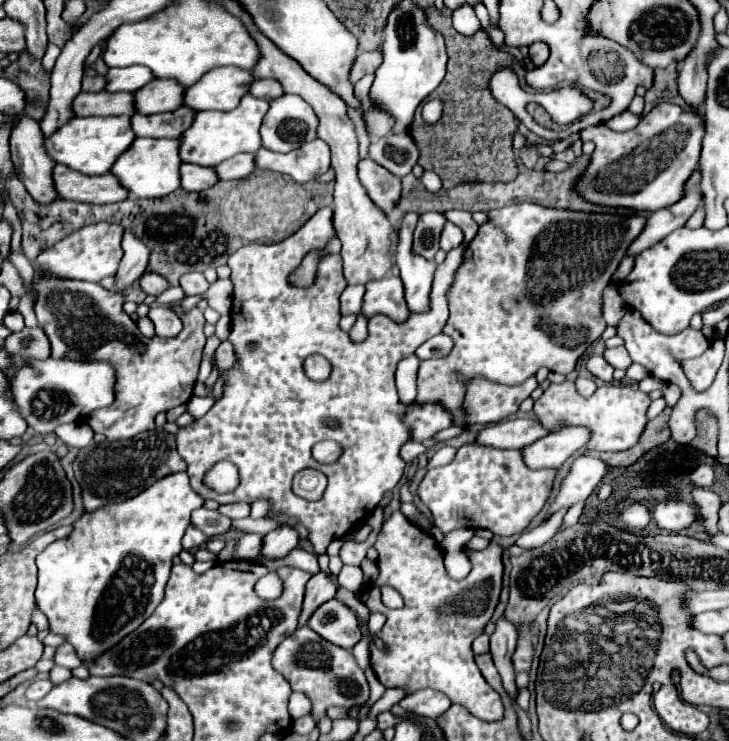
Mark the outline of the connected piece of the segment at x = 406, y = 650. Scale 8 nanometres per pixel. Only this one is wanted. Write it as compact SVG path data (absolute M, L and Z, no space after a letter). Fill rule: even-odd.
M395 511L383 523L375 549L379 553L379 577L367 589L369 597L365 599L365 607L369 613L383 613L387 621L379 635L371 635L363 621L359 621L359 629L365 637L371 639L371 669L375 671L377 679L385 687L401 687L411 691L429 687L441 691L453 703L469 709L469 713L475 717L485 721L499 721L503 717L501 697L487 685L481 671L477 669L471 643L485 631L485 625L491 621L497 607L503 583L503 547L495 541L491 541L481 551L463 547L461 551L469 553L473 569L465 579L455 581L447 575L443 565L443 551L439 549L437 541L421 527L415 527L401 511ZM383 585L395 587L395 591L399 591L405 601L401 609L389 609L383 605ZM375 639L385 641L389 651L383 653L375 649Z

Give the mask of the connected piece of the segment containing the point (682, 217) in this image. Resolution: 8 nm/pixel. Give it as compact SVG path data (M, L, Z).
M689 189L689 193L685 193L685 197L681 201L677 201L675 205L649 213L643 233L637 235L637 239L629 245L625 255L639 255L641 251L649 249L657 241L661 241L667 233L683 227L685 221L699 207L699 203L701 203L701 193L697 189Z

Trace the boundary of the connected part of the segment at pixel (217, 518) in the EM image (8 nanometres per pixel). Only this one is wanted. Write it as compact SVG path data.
M205 507L193 511L191 523L195 527L199 527L207 537L217 537L217 535L231 529L231 521L227 517L223 517L219 511L211 511Z

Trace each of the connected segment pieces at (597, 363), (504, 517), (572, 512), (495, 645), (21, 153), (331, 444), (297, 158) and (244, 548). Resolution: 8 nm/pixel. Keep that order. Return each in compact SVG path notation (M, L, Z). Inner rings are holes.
M591 355L589 357L589 361L587 361L587 371L593 375L593 377L597 377L597 379L601 379L601 381L605 381L605 383L609 383L609 381L613 381L613 367L609 367L609 363L607 361L603 361L603 357L599 357L599 355Z
M477 443L463 445L445 467L429 469L419 483L419 497L443 533L457 527L489 529L495 535L517 535L541 511L551 493L555 469L529 469L519 449L493 449Z
M583 503L575 505L573 509L569 509L569 511L565 513L565 517L563 517L563 523L561 523L559 531L565 531L565 529L567 529L567 527L571 527L573 523L577 523L577 521L579 521L579 517L581 517L581 513L583 513Z
M499 619L497 629L491 635L491 655L493 655L495 667L497 667L499 675L501 675L503 687L505 687L505 691L509 693L509 697L513 701L517 699L515 673L513 673L513 665L511 665L515 645L517 645L517 629L509 621Z
M23 115L11 131L9 145L15 173L23 181L31 197L41 203L55 201L57 195L51 179L51 169L55 161L47 155L43 147L43 133L39 121Z
M321 441L313 447L313 457L321 463L331 463L333 459L337 459L341 453L339 453L339 445L335 441Z
M313 139L301 145L301 149L293 149L289 153L275 153L261 147L255 153L255 167L271 169L293 177L297 183L305 183L329 169L329 147L321 139Z
M249 533L237 543L237 547L233 551L233 559L241 559L241 561L251 559L253 561L259 557L259 549L261 549L261 535Z

